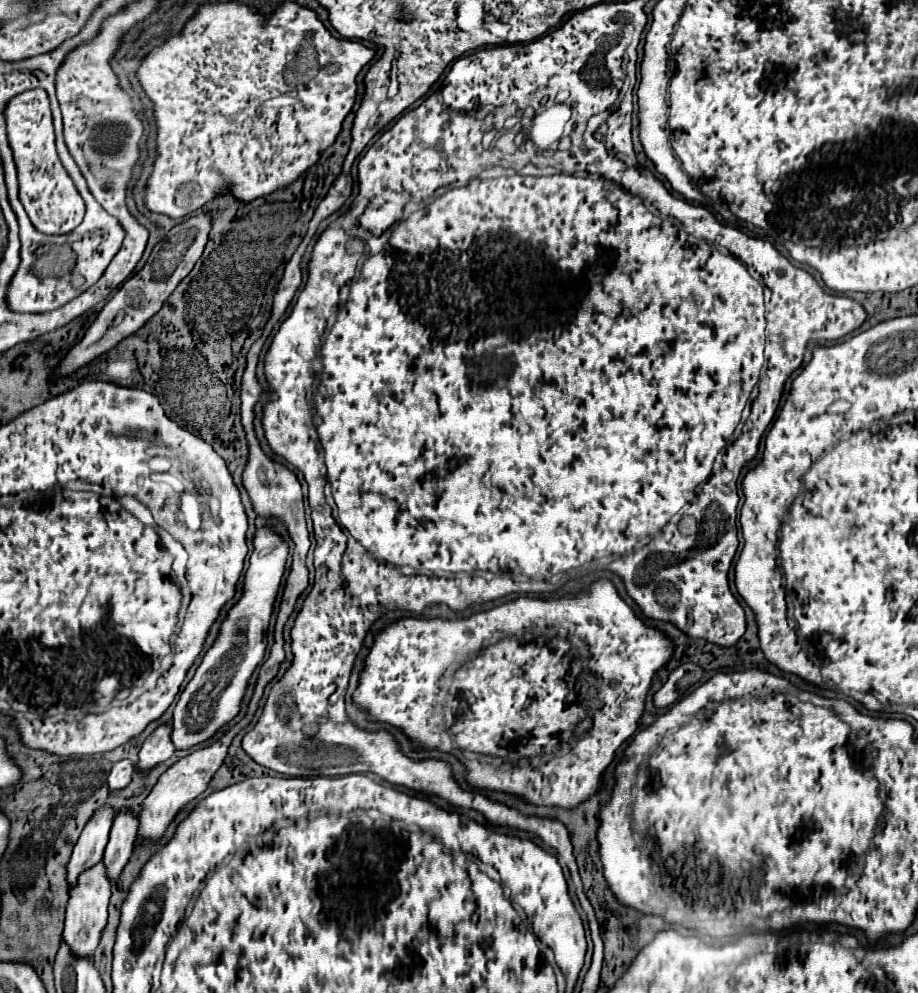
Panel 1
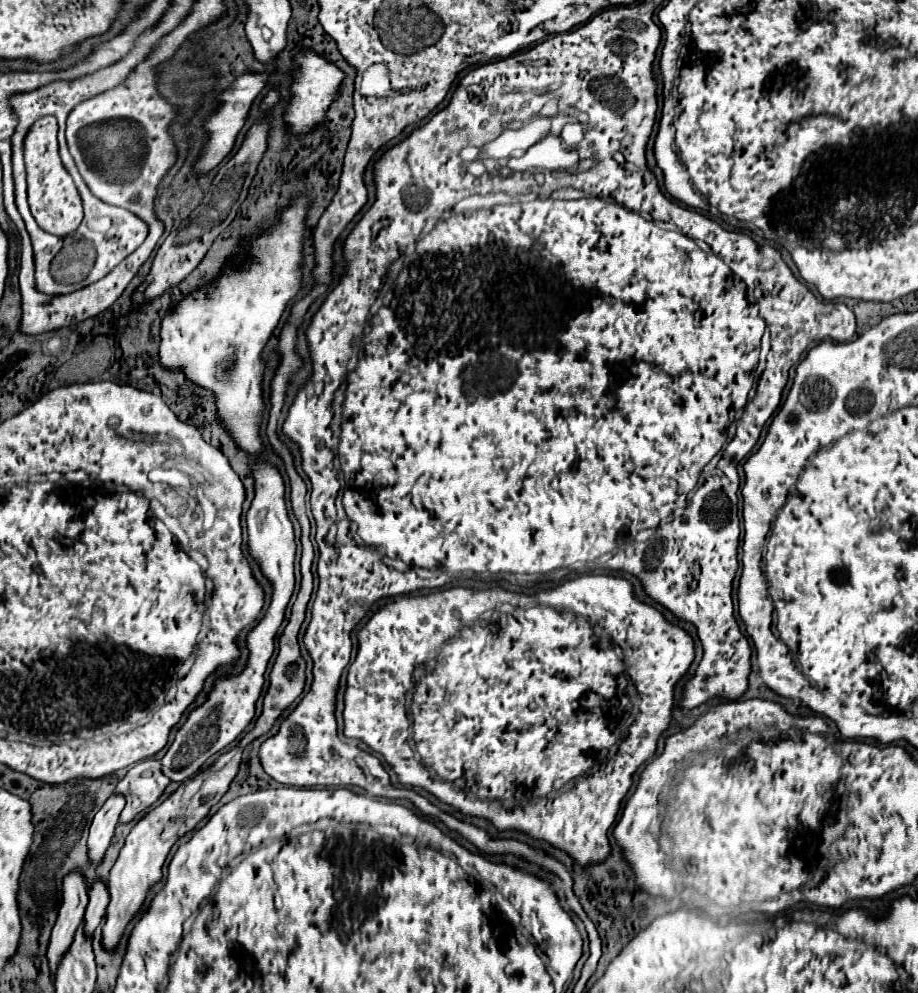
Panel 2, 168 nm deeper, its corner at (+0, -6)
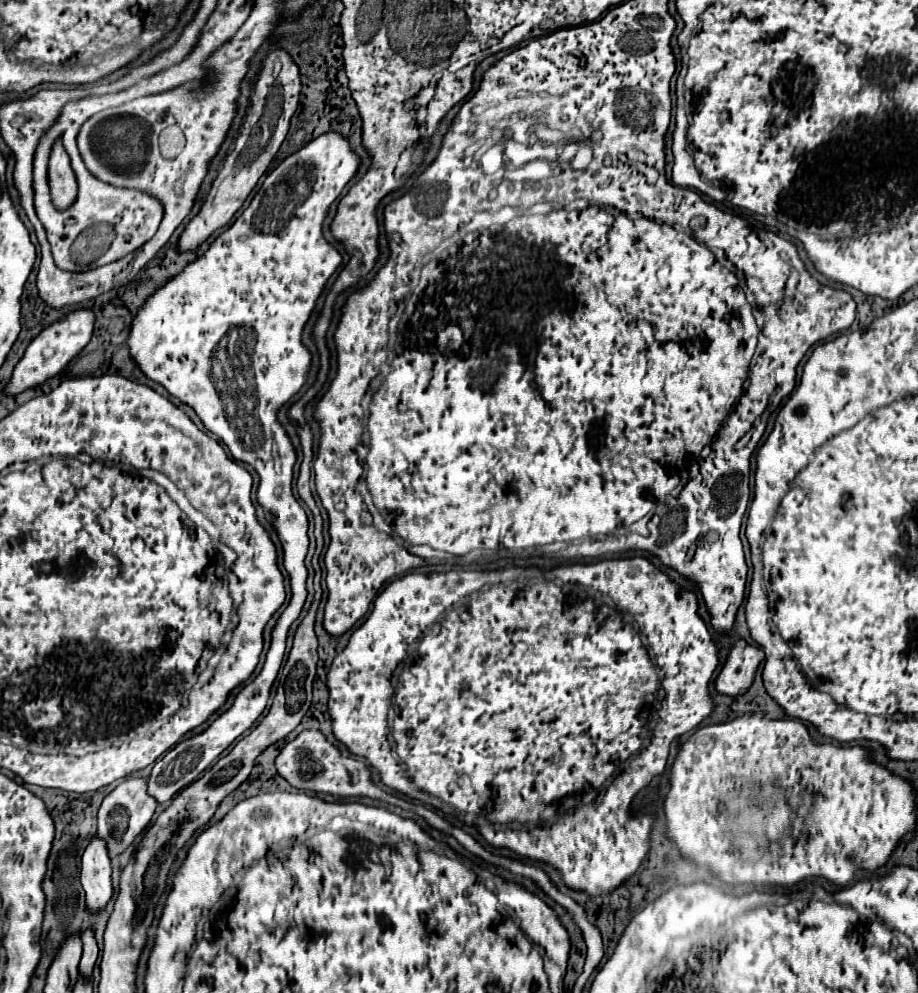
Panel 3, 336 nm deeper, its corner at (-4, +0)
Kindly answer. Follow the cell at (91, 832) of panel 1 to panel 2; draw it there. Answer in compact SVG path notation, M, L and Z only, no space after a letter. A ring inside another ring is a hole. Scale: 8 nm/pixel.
M79 870L69 872L63 878L61 908L59 908L57 922L55 922L53 932L51 932L51 944L47 950L51 974L55 974L55 968L59 964L59 956L63 956L63 952L67 952L67 948L71 946L75 928L83 920L83 914L85 914L85 908L89 902L87 890L89 890L87 878Z

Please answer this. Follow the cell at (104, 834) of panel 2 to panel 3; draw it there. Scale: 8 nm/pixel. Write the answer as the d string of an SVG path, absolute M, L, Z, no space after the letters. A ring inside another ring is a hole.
M93 838L83 854L81 884L87 894L87 908L93 914L101 914L113 896L113 884L107 846L99 838Z

